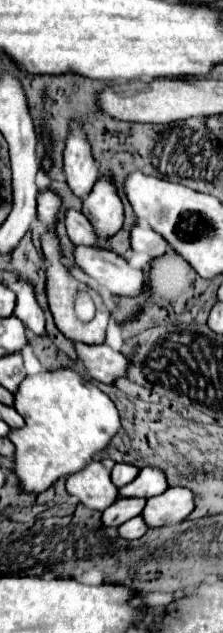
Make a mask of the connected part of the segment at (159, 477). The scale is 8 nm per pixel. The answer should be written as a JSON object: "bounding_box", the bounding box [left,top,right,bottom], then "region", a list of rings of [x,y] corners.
{"bounding_box":[120,466,168,498],"region":[[[146,466],[140,470],[140,474],[136,476],[134,482],[126,484],[126,488],[120,490],[120,498],[124,496],[138,496],[138,498],[152,498],[152,496],[158,496],[162,492],[166,492],[168,488],[168,480],[166,480],[166,474],[160,470],[160,468],[152,468],[152,466]]]}

